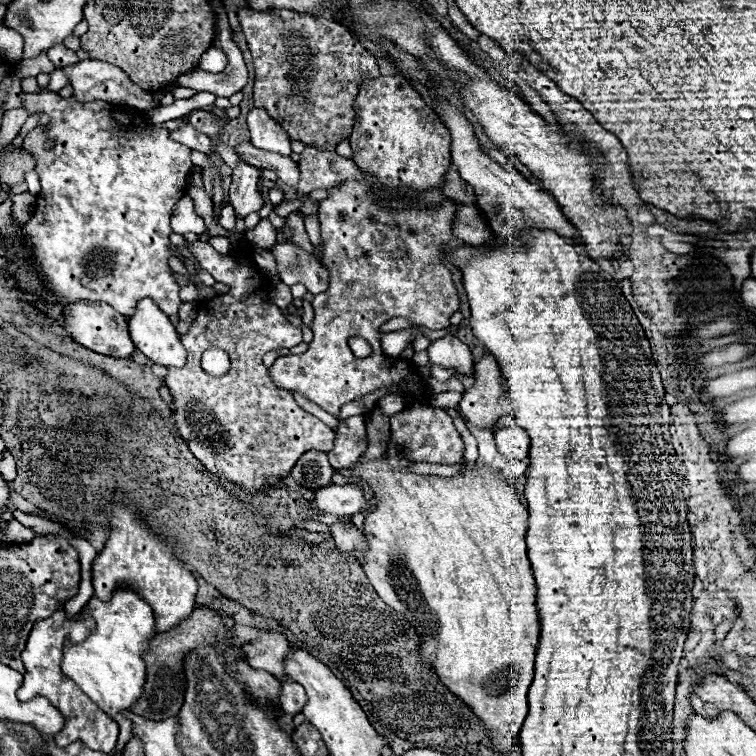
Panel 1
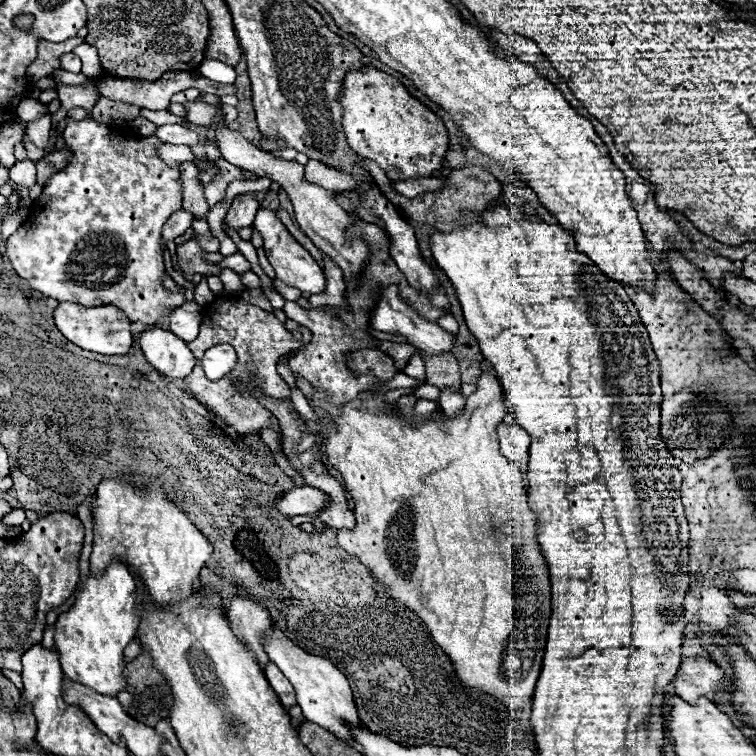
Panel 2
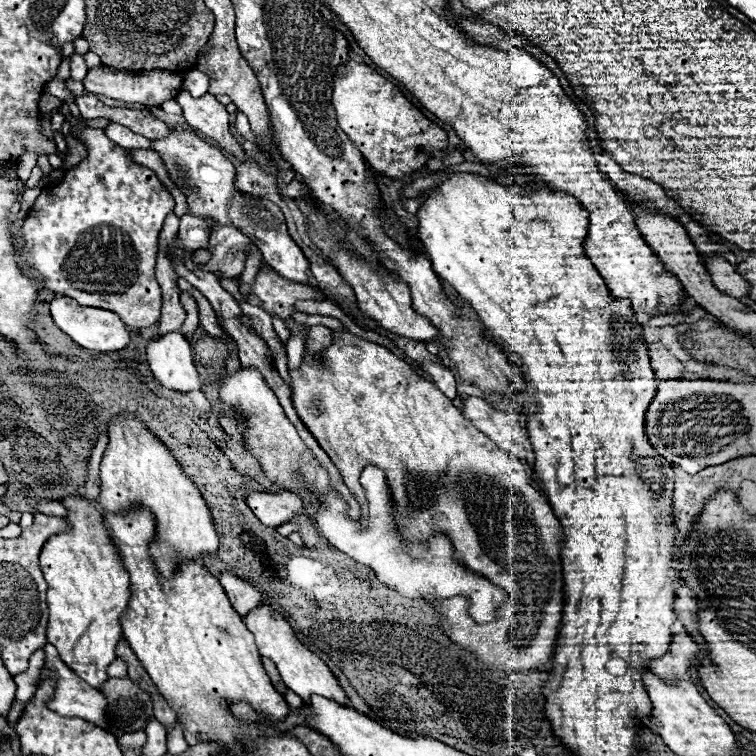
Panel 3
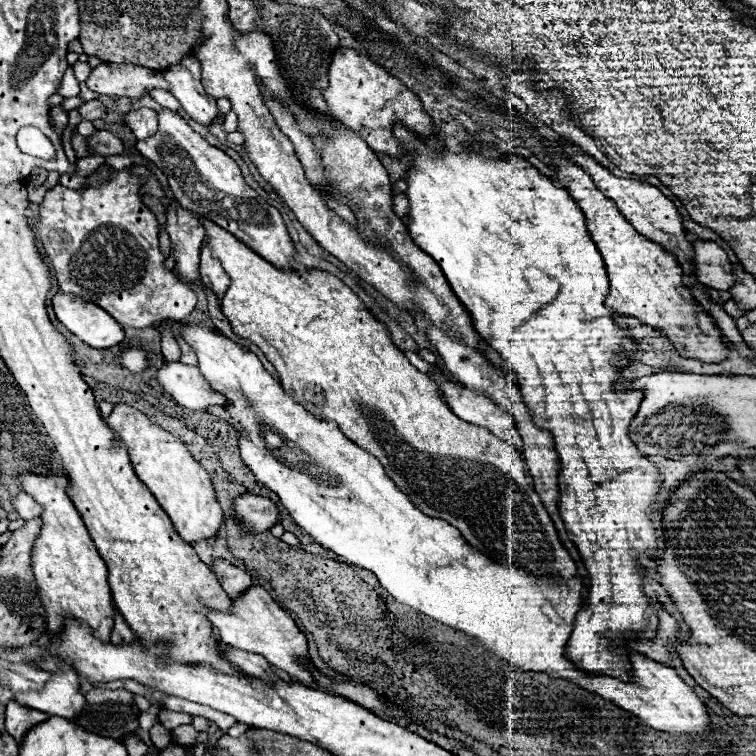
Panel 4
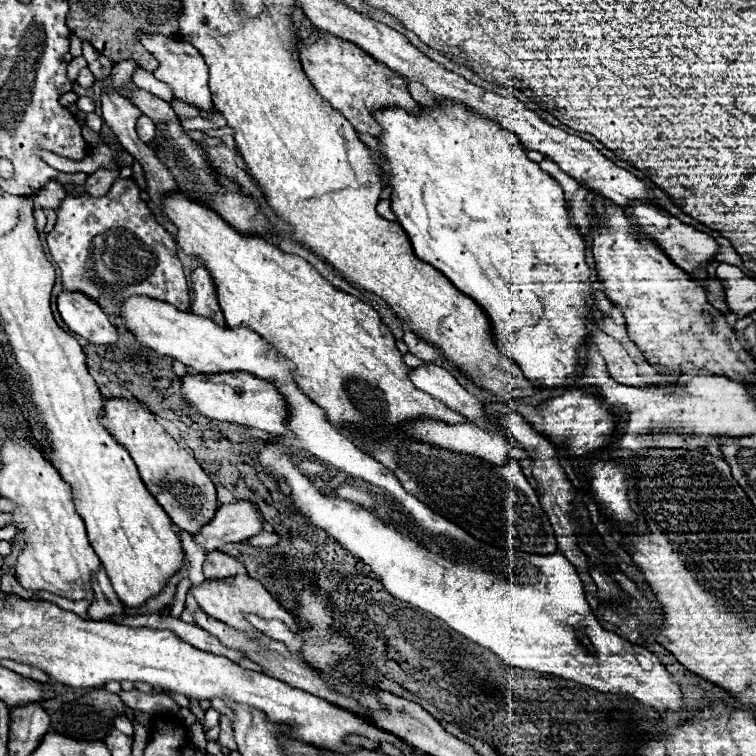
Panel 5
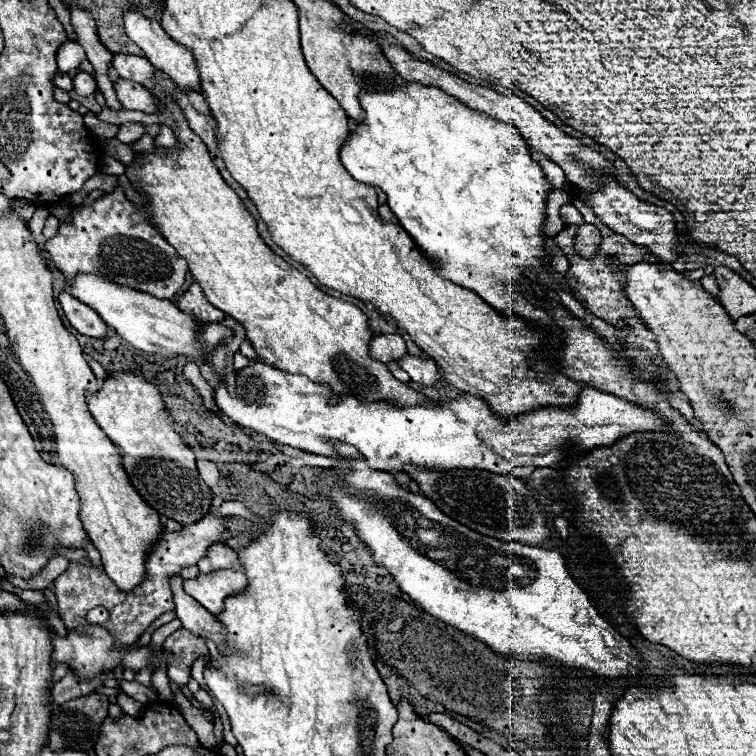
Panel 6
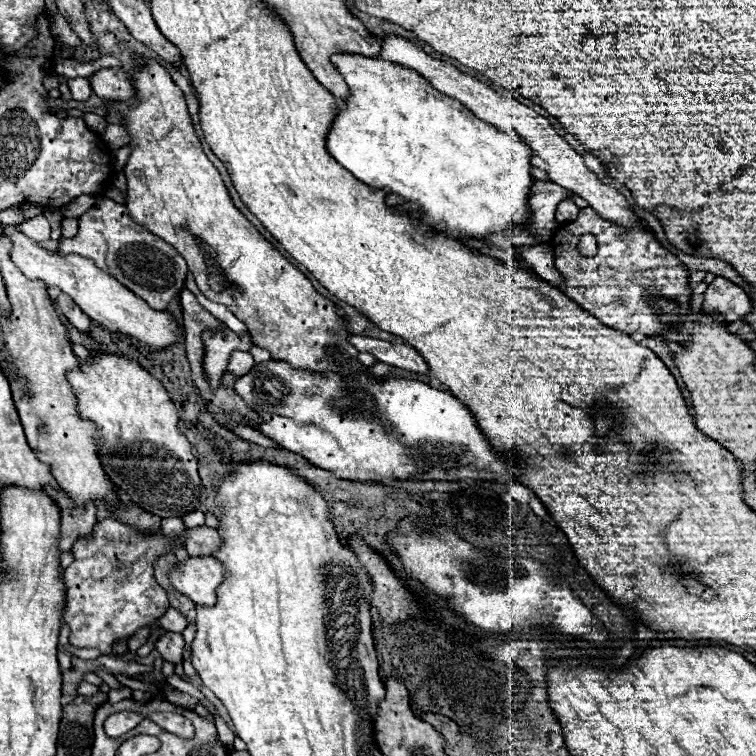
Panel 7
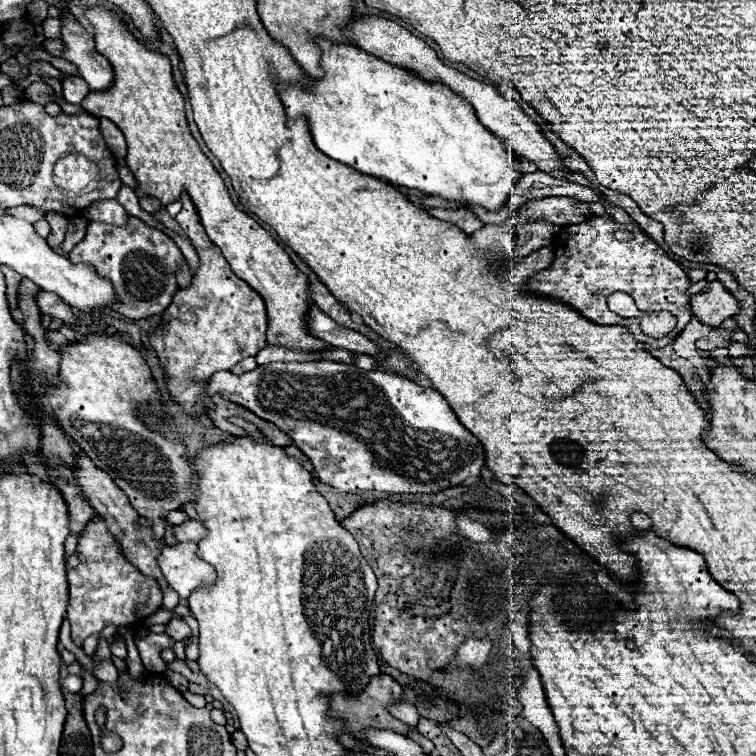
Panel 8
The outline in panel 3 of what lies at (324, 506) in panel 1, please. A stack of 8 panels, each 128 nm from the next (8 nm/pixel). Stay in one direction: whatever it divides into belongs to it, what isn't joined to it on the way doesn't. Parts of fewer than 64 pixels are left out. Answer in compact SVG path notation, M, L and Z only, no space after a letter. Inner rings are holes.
M252 492L246 496L246 502L250 510L256 514L264 526L280 526L288 522L292 516L298 514L300 508L306 506L300 496L290 494L290 492L280 492L280 494L268 494L268 492Z

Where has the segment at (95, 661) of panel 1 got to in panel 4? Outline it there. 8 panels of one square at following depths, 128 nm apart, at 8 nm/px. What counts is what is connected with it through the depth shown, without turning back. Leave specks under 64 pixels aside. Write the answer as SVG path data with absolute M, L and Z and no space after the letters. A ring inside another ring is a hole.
M20 474L20 490L30 494L42 506L42 530L30 554L32 572L40 600L46 608L50 634L60 632L64 626L64 616L70 614L86 622L94 630L96 638L108 640L114 626L108 570L90 540L80 514L64 490L66 482L68 480L62 474Z

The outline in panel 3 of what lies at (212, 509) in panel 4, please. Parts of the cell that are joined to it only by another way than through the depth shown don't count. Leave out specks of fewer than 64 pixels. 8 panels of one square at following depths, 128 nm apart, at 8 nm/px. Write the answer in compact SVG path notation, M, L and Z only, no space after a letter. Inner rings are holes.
M124 412L110 420L110 442L100 464L100 480L102 488L96 502L102 510L118 512L126 506L140 504L154 512L158 532L150 554L166 578L182 558L198 558L200 554L214 554L218 550L218 532L206 500L196 484L192 484L192 478L184 474L172 452L168 452L168 446L140 418Z

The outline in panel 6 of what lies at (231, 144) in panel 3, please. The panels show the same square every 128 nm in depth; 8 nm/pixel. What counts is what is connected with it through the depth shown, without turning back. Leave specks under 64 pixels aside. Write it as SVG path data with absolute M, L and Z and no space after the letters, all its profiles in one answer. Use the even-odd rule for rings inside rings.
M124 12L124 28L128 38L132 38L146 54L146 58L160 70L164 70L166 74L170 74L170 78L176 82L176 86L180 90L200 90L200 76L198 76L198 68L194 62L194 56L190 50L186 50L184 46L176 44L160 26L160 22L152 22L152 18L144 18L142 14Z

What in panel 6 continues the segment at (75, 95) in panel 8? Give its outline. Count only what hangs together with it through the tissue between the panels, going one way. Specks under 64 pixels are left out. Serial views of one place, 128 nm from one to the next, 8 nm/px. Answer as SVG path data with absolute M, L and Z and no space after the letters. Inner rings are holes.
M86 72L76 74L72 82L74 82L74 92L80 94L80 96L90 96L90 94L96 92L96 82L94 82L94 78L92 78L90 74L86 74Z

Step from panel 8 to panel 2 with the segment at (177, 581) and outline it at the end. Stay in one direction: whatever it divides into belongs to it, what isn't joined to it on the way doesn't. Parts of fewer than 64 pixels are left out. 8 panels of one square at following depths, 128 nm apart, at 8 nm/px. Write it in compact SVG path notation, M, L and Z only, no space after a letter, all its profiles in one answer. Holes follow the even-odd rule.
M272 624L268 634L264 634L262 638L262 646L268 654L268 658L280 668L280 672L290 680L290 684L296 690L296 700L302 708L302 714L306 720L326 728L328 732L332 732L336 738L340 738L342 742L350 744L352 736L346 724L354 724L360 726L360 718L352 700L352 690L350 684L346 680L346 676L332 666L332 662L324 660L324 658L316 658L308 652L304 652L302 648L298 648L282 630L278 624Z

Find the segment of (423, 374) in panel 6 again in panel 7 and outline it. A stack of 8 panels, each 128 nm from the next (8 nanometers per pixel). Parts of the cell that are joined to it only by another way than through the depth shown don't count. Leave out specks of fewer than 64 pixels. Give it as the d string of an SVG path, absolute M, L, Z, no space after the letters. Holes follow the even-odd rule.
M350 334L348 342L358 352L374 354L378 362L390 364L394 368L418 372L418 374L426 374L428 372L428 364L424 362L424 358L408 344L392 344L392 342L384 342L384 340L368 338L368 336L358 336L358 334Z

